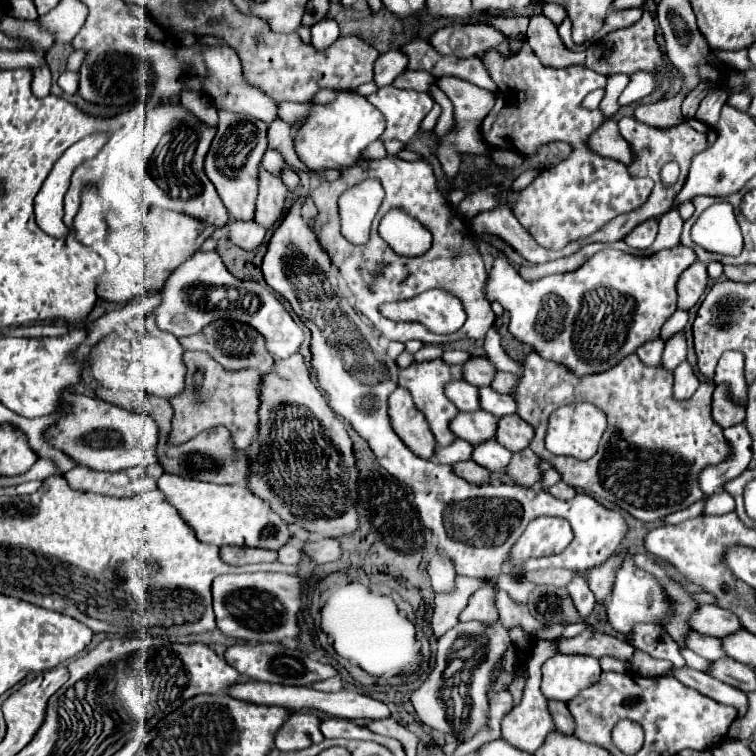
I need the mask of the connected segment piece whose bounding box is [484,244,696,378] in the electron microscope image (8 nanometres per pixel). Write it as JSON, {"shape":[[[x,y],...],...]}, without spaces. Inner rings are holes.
{"shape":[[[674,246],[652,256],[630,256],[622,250],[604,248],[596,252],[578,270],[558,276],[548,276],[538,282],[526,282],[506,258],[497,258],[486,278],[486,300],[500,302],[508,312],[508,332],[522,344],[530,346],[544,360],[566,366],[578,378],[606,372],[642,344],[660,336],[662,324],[676,310],[676,282],[680,274],[696,262],[692,248]]]}

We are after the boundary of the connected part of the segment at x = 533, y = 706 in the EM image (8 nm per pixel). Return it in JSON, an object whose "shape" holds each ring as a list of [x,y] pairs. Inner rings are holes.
{"shape":[[[584,621],[569,624],[558,638],[554,638],[554,640],[538,640],[536,646],[532,648],[532,656],[530,656],[530,662],[528,662],[528,680],[526,680],[526,686],[524,686],[522,702],[520,702],[514,710],[510,710],[510,712],[504,716],[504,720],[502,720],[502,738],[504,738],[506,742],[510,742],[512,746],[516,746],[518,750],[524,750],[524,752],[534,754],[534,752],[544,744],[546,736],[556,730],[554,720],[552,720],[550,710],[548,710],[548,700],[546,700],[546,696],[540,692],[540,668],[542,668],[542,664],[546,662],[546,658],[558,654],[558,648],[556,648],[556,642],[558,642],[558,640],[571,638],[575,636],[575,634],[581,633],[588,628],[589,625]]]}

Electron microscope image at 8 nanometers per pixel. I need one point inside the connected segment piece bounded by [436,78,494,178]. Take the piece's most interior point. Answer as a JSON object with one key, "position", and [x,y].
{"position":[471,103]}

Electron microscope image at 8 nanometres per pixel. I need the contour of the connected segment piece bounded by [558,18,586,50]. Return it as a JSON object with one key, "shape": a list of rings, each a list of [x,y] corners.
{"shape":[[[566,18],[560,26],[558,26],[558,32],[560,32],[560,38],[562,38],[562,42],[570,48],[570,50],[584,50],[586,48],[586,44],[582,44],[582,46],[576,46],[574,42],[572,42],[572,22]]]}

